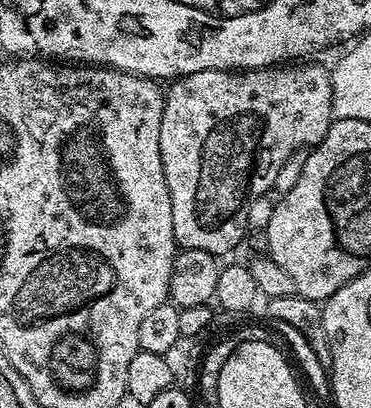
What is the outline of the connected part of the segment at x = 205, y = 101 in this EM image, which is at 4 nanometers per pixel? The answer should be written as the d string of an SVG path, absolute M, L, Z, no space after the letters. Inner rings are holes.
M316 61L308 62L293 62L291 65L277 65L275 67L257 67L255 69L241 69L239 71L199 71L198 73L190 73L189 75L182 75L179 79L175 80L171 84L172 88L167 88L164 96L164 112L162 113L162 141L160 142L160 148L162 149L162 169L164 170L164 176L166 177L166 185L168 186L168 192L170 193L170 205L172 206L172 212L174 213L174 237L176 238L176 246L180 249L202 249L208 250L214 256L223 257L227 251L232 251L240 242L244 239L244 231L248 227L248 206L252 199L257 199L259 195L268 195L273 190L275 185L275 178L278 176L278 171L282 169L283 163L291 157L298 150L304 148L311 149L316 146L317 143L322 141L322 137L326 137L326 133L332 127L334 122L334 116L332 114L332 76L329 68L326 66L319 67L318 64L312 63Z

